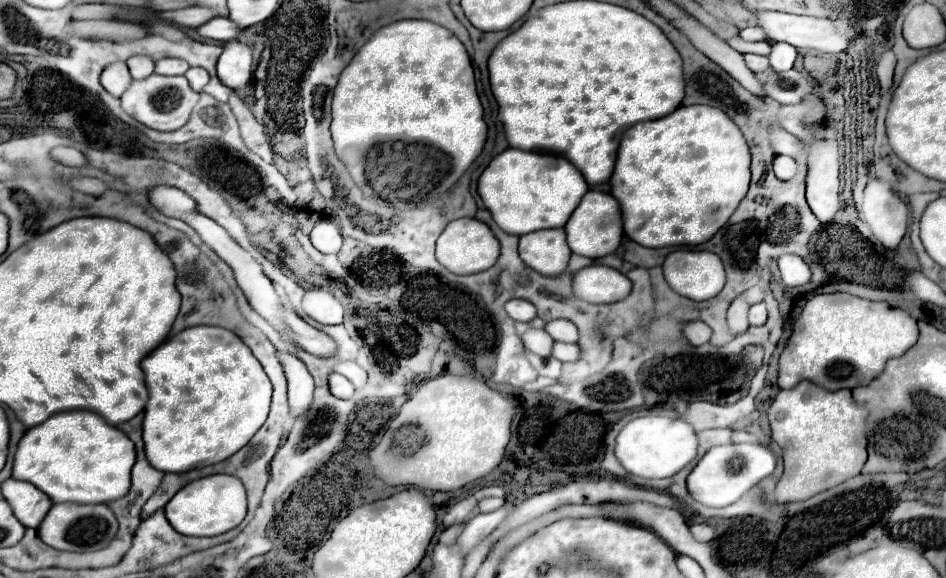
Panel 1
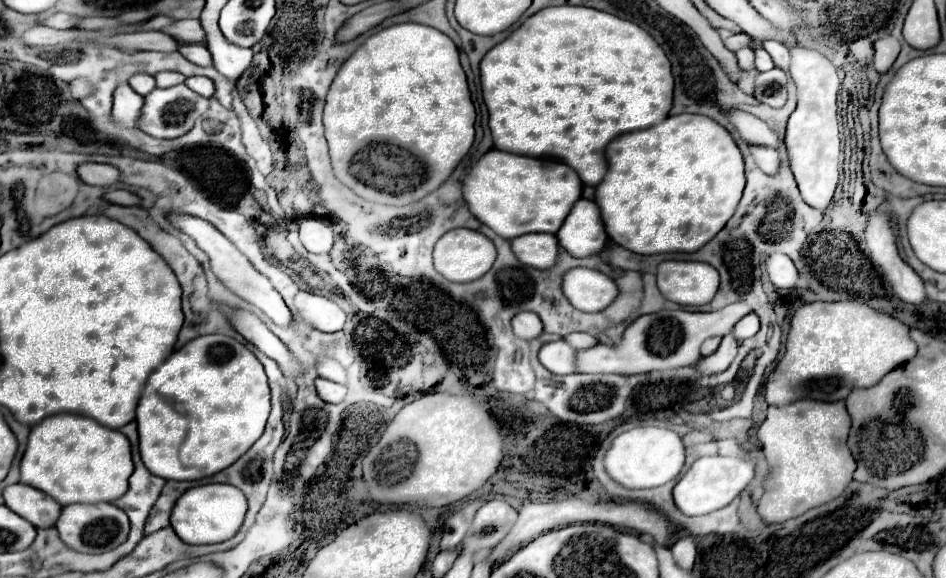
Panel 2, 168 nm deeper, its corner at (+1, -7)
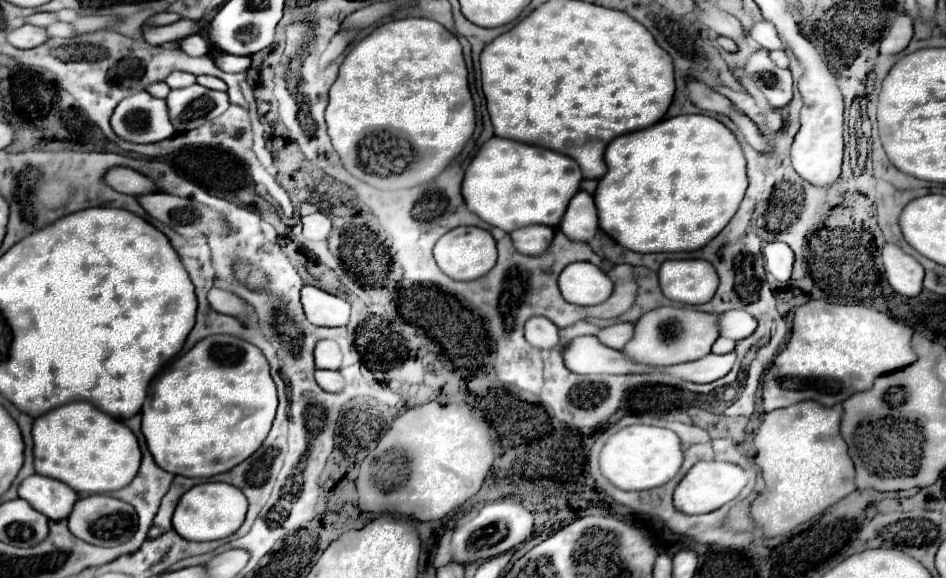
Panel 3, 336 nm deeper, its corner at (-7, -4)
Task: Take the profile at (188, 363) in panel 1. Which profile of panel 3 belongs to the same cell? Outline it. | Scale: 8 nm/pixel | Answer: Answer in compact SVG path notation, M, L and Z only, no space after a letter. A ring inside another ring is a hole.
M216 334L200 340L152 380L142 406L142 432L160 468L188 478L210 478L232 470L260 448L276 406L276 384L264 354L246 340Z

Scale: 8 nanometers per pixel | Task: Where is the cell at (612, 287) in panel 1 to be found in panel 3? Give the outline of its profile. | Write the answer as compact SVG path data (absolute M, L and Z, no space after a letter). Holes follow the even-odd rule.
M572 262L568 264L560 278L562 296L578 306L594 306L602 304L610 298L614 284L612 280L590 262Z

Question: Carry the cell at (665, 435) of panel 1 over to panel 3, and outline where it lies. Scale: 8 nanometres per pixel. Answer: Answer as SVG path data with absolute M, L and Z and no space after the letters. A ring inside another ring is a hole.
M628 426L616 432L602 448L600 470L616 488L650 490L672 480L680 470L682 460L684 454L680 448L680 438L672 430L658 428L658 426Z

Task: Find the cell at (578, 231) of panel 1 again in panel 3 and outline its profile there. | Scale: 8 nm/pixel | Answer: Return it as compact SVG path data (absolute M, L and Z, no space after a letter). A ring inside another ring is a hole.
M578 192L570 200L560 228L574 242L588 242L598 234L598 212L594 198L588 192Z

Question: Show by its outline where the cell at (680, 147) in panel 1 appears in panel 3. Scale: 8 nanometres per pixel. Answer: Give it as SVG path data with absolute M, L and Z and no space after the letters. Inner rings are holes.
M690 114L666 118L650 128L614 138L606 148L608 172L598 182L594 200L600 228L634 252L694 252L704 248L736 214L748 188L746 158L736 136L716 118Z

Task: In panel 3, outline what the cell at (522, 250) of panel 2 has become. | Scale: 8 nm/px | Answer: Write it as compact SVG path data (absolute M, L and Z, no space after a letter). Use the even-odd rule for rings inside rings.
M524 226L510 234L514 248L526 256L540 256L544 254L552 240L554 240L554 228L550 226Z

